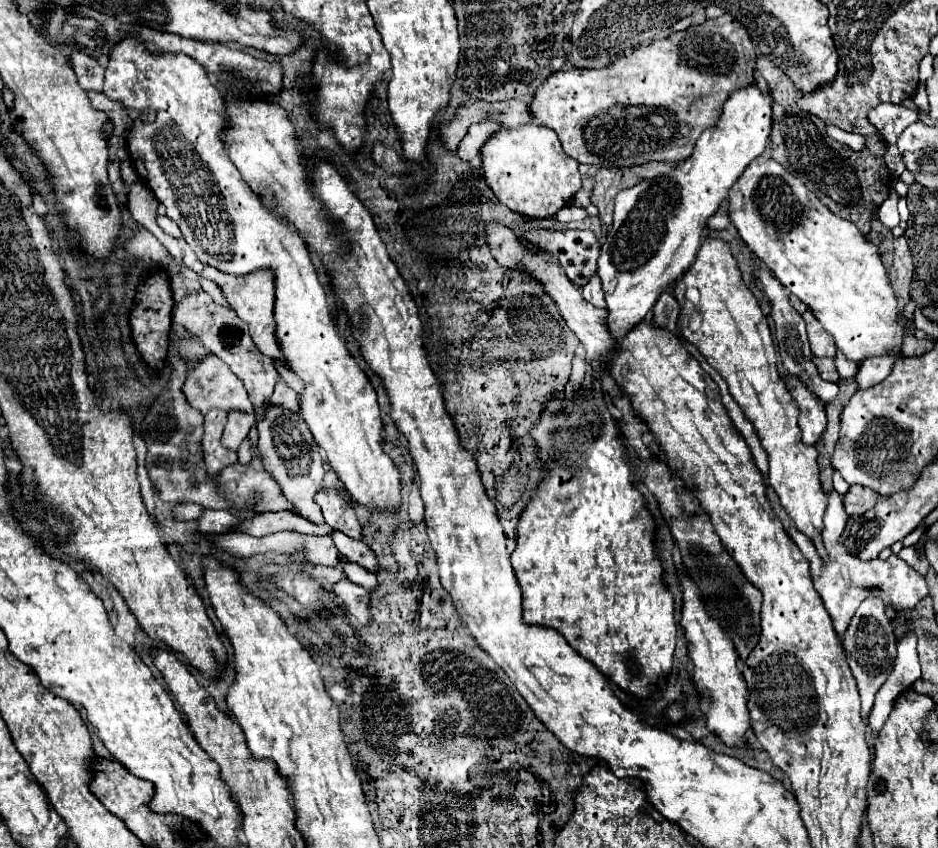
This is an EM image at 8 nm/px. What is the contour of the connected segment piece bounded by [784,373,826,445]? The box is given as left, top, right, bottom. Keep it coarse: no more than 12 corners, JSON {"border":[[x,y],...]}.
{"border":[[794,375],[786,387],[800,407],[806,445],[816,445],[826,429],[822,401]]}

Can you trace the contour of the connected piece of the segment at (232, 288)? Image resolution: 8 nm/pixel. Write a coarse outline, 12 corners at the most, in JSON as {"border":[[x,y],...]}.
{"border":[[210,265],[212,279],[236,315],[248,323],[256,347],[288,361],[274,321],[274,273],[226,275]]}

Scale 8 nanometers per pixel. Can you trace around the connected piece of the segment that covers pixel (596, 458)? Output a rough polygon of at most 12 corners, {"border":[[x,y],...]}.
{"border":[[600,383],[532,429],[524,623],[646,699],[674,599]]}

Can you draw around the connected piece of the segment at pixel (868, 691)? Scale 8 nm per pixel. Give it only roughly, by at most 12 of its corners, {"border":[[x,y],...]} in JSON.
{"border":[[884,603],[862,605],[842,645],[862,717],[896,659]]}

